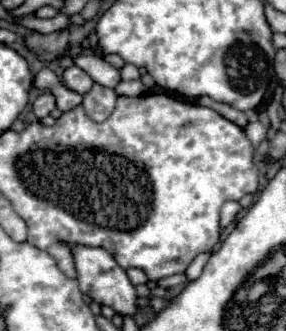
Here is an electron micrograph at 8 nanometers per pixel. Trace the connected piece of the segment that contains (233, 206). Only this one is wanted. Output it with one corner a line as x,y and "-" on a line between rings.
227,201
221,207
221,227
227,227
237,217
239,211
241,211
241,205
237,201

